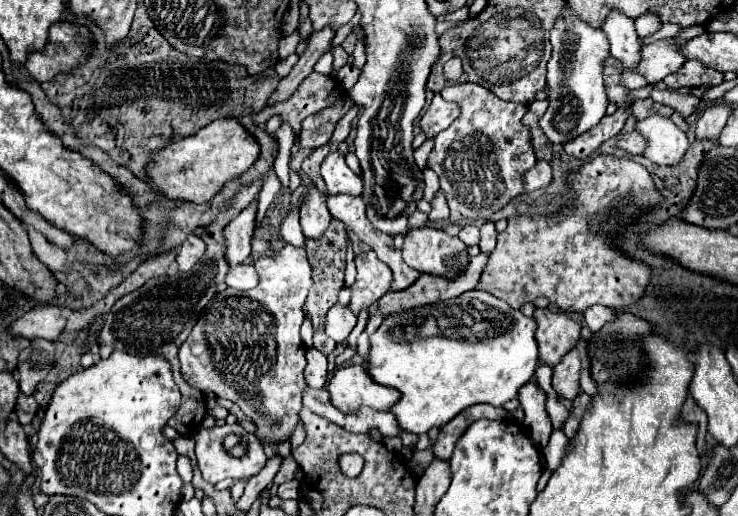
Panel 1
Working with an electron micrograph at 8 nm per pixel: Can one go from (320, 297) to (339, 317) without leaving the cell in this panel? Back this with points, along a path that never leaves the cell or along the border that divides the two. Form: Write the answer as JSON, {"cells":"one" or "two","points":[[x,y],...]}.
{"cells":"two","points":[[335,305],[327,313],[325,331],[338,344]]}

